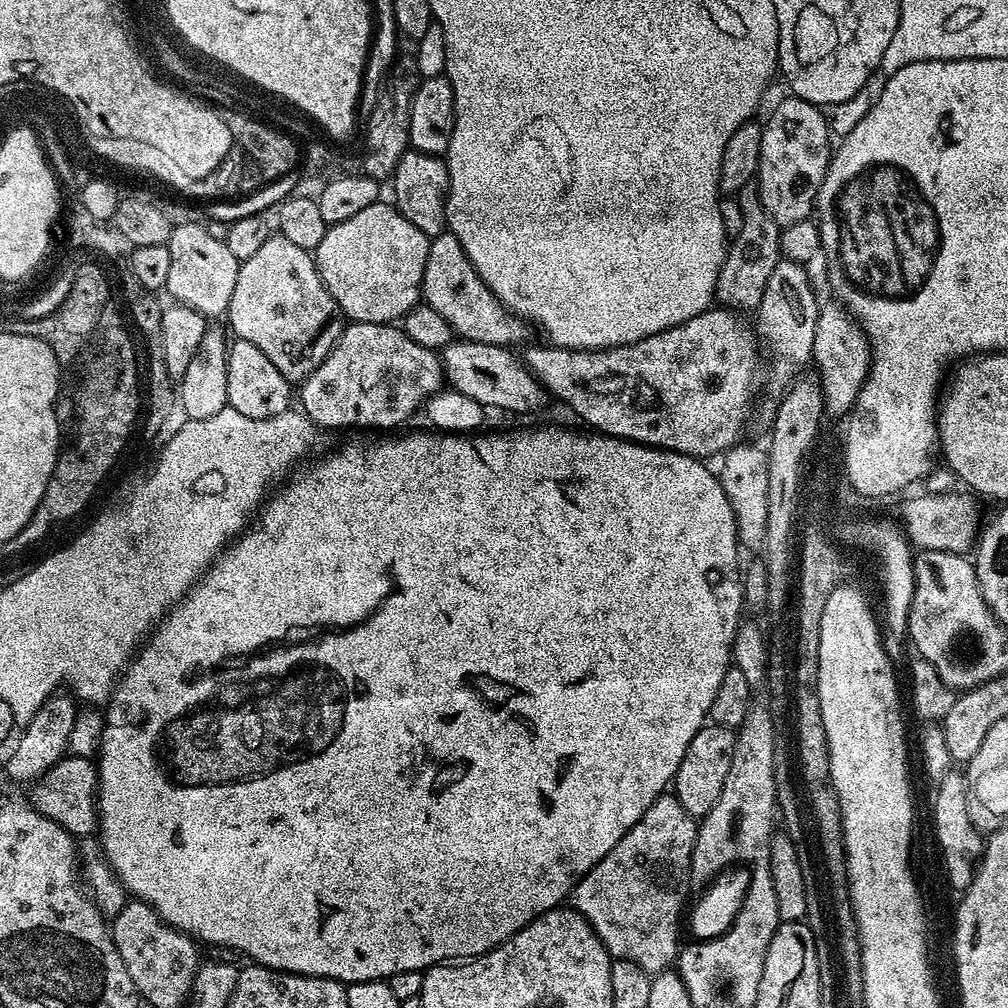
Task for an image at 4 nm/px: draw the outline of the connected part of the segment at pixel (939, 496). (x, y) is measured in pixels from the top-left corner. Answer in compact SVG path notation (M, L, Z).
M968 490L928 492L923 495L910 497L901 506L900 516L898 516L899 523L903 525L904 534L912 548L920 552L938 550L939 552L971 553L982 531L979 504L981 501Z

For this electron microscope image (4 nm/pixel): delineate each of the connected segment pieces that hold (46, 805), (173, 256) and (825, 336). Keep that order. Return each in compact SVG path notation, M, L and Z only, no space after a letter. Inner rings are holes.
M65 755L53 768L47 768L31 785L30 803L38 814L58 822L73 838L88 836L98 828L98 768L84 756Z
M177 223L173 227L167 245L170 250L170 274L166 278L167 295L172 295L171 299L177 304L185 304L198 310L206 318L223 317L230 306L230 297L234 294L234 282L238 282L238 270L241 265L241 261L236 260L234 254L230 254L230 246L226 246L218 238L213 238L203 223L201 225Z
M839 302L820 304L818 326L814 330L811 363L820 371L818 383L824 392L824 412L827 415L847 417L868 378L870 349L863 328L852 319L847 308Z

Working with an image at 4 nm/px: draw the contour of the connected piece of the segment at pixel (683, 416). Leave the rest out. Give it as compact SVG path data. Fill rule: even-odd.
M712 306L678 326L633 344L582 352L549 346L544 342L529 343L523 349L522 359L539 384L551 395L553 392L562 403L569 404L588 423L585 425L589 429L605 436L616 436L619 440L648 444L651 448L665 448L697 458L716 458L741 439L744 411L760 388L758 337L736 316L739 315L735 311Z

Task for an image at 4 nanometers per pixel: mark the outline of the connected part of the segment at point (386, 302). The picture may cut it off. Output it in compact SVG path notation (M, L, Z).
M377 202L366 206L354 218L346 218L346 222L338 222L327 229L321 244L315 248L316 268L324 285L336 300L336 307L345 312L352 322L362 324L387 324L399 321L409 310L422 300L422 278L426 270L426 254L430 243L429 236L414 222L406 222L406 218L391 203Z

